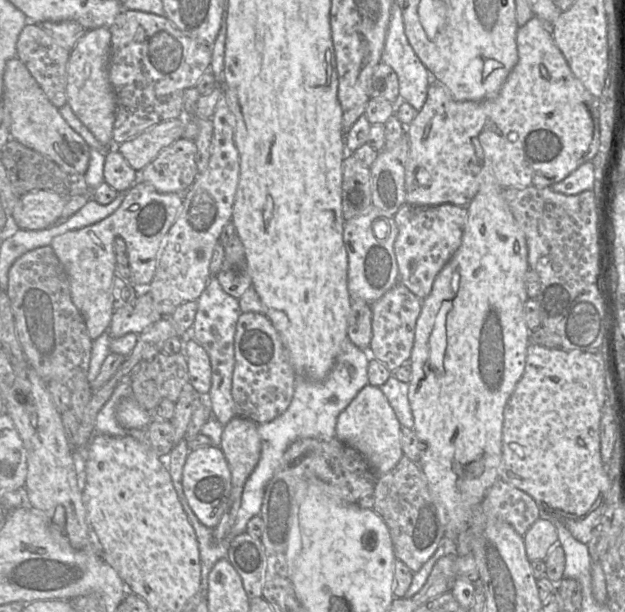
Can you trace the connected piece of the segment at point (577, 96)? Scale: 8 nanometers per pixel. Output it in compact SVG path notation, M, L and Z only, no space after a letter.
M532 17L525 25L517 30L516 35L518 62L508 75L499 93L494 98L481 101L456 101L440 84L432 81L428 87L427 99L422 109L417 112L415 118L406 127L406 137L409 142L408 157L405 171L405 203L417 206L433 206L451 203L457 206L467 207L471 200L482 187L501 188L525 188L525 187L551 187L562 181L579 166L591 161L599 148L600 128L598 99L595 98L572 73L564 55L557 47L550 26L538 17Z

